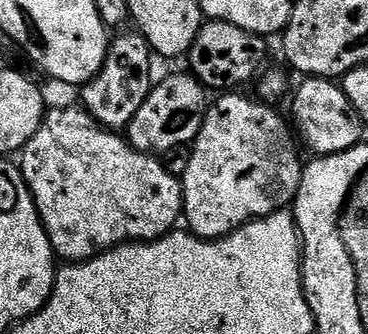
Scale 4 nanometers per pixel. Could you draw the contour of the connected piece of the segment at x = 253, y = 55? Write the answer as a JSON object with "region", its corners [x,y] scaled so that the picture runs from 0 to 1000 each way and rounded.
{"region":[[[549,63],[541,108],[530,108],[530,132],[519,132],[508,165],[508,189],[514,186],[516,198],[511,207],[524,231],[571,272],[641,272],[663,246],[685,249],[723,195],[720,126],[712,105],[671,96],[625,66]]]}

